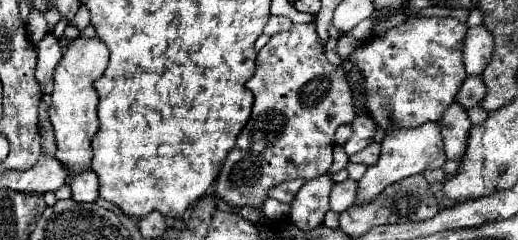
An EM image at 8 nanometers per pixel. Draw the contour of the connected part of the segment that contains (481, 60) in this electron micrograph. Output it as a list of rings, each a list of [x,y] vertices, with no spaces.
[[[485,25],[467,29],[463,39],[463,63],[465,63],[467,75],[483,73],[483,69],[491,59],[493,47],[495,47],[493,35]]]

